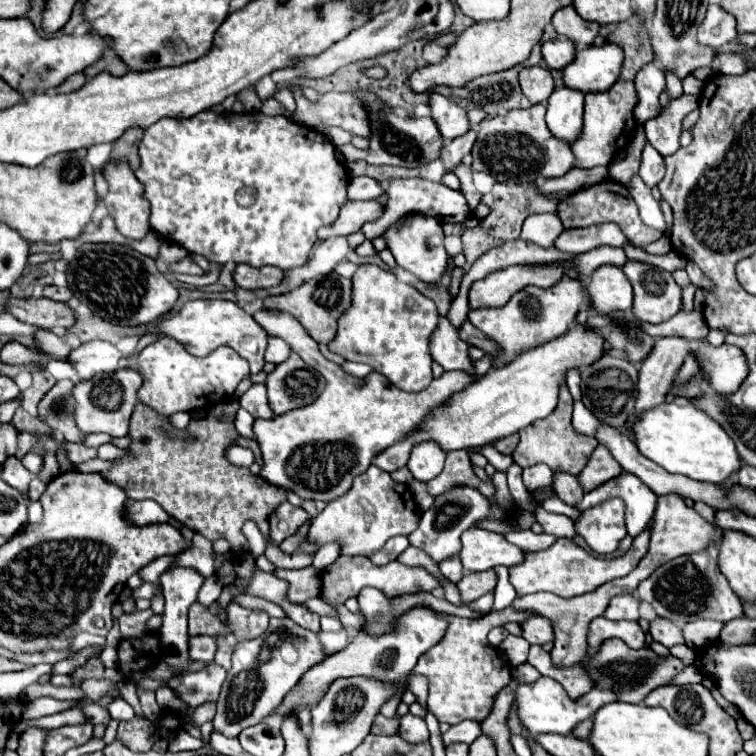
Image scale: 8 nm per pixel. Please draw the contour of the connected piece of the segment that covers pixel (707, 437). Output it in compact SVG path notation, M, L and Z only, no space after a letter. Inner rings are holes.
M660 403L658 407L644 411L640 421L634 423L634 433L638 451L668 473L680 473L706 483L722 483L724 479L734 477L742 465L728 433L690 403Z

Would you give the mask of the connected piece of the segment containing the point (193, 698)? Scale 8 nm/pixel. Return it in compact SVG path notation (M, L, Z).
M214 661L210 665L210 681L206 679L206 671L186 673L178 683L180 699L186 701L190 707L202 705L206 701L216 701L224 677L226 677L226 671Z

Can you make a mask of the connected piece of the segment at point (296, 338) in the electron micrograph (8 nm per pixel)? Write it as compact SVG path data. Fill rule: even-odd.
M260 309L252 317L268 331L268 335L284 339L294 353L318 369L326 379L324 393L312 405L272 419L256 419L252 427L262 451L260 477L272 485L294 491L302 499L328 503L334 497L344 495L354 477L364 473L380 451L418 431L434 409L476 381L476 377L468 377L468 373L444 371L444 375L434 379L426 389L408 393L400 391L376 371L364 379L356 379L340 365L322 357L318 343L308 337L308 331L296 321L296 317L272 309Z

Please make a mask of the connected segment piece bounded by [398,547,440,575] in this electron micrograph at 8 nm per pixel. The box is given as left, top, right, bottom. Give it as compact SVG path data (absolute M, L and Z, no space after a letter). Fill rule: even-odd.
M408 547L404 553L398 555L398 559L400 559L404 565L408 565L408 567L424 567L424 569L428 569L432 575L438 575L438 573L440 573L440 571L438 571L438 565L436 565L426 553L422 553L422 551L416 549L416 547Z

